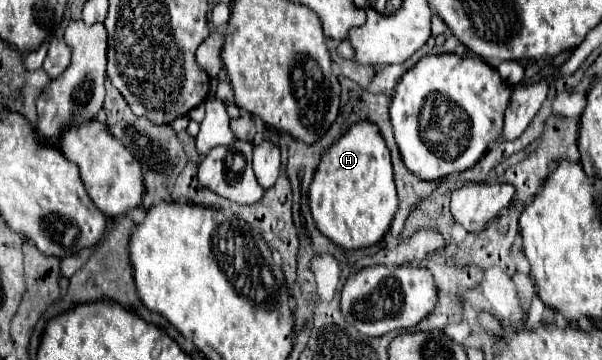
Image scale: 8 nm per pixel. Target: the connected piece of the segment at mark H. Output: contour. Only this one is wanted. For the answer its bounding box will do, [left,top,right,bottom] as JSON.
[308,123,398,249]

